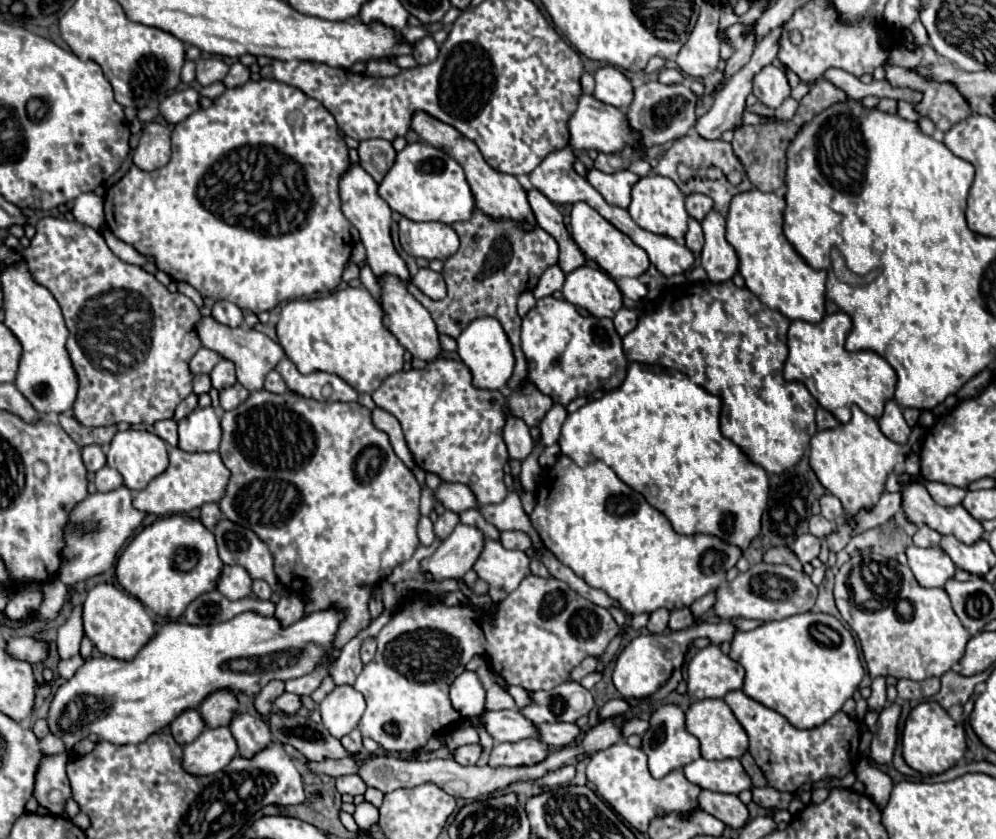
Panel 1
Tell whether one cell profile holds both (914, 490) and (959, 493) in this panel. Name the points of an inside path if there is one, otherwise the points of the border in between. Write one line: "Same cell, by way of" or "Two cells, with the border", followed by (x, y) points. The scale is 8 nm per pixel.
Two cells, with the border (925, 481), (926, 488), (928, 489), (930, 496), (932, 496), (932, 498), (938, 504), (940, 504), (940, 506), (952, 507), (961, 504)

